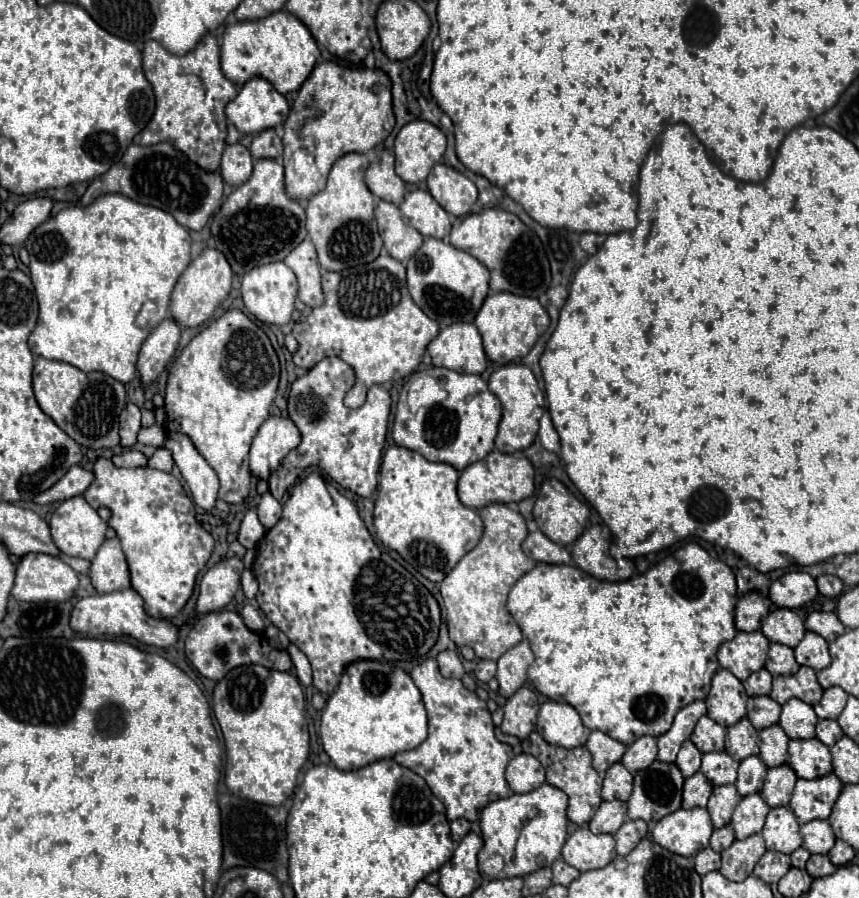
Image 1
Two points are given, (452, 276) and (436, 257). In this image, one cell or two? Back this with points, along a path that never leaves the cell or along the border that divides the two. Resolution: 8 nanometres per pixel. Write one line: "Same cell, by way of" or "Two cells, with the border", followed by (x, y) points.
Same cell, by way of (442, 268)

